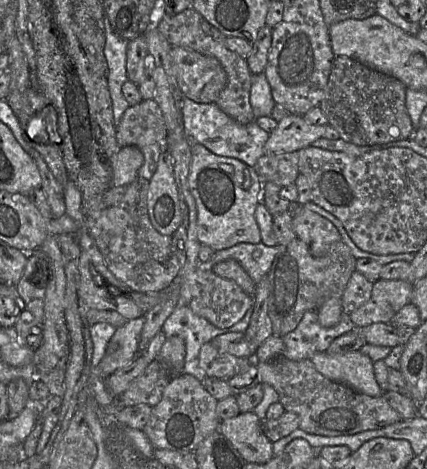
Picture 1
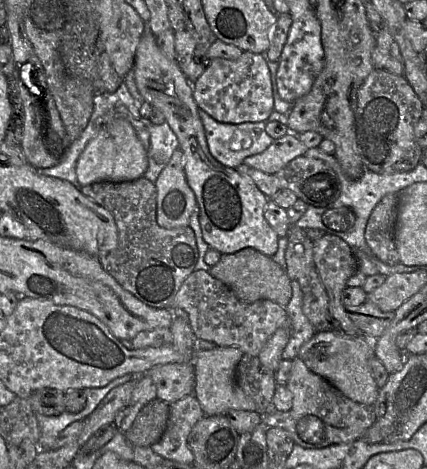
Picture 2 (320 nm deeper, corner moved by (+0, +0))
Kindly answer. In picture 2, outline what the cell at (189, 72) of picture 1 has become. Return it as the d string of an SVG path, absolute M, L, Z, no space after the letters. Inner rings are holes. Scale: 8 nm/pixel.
M244 51L236 60L214 58L206 61L202 74L192 86L199 109L221 123L267 122L274 110L271 76L264 54Z

